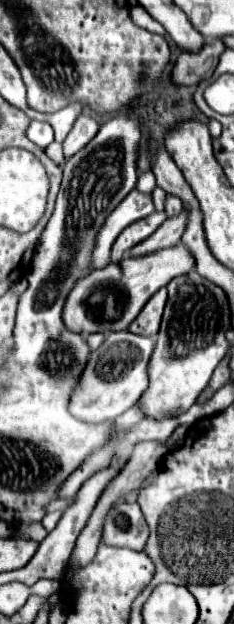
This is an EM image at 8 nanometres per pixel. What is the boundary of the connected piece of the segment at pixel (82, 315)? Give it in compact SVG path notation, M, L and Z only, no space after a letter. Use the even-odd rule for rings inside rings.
M184 243L160 249L142 257L128 257L120 263L108 263L102 269L90 271L82 277L70 291L64 305L64 323L70 331L90 335L90 333L112 333L124 331L138 317L148 299L174 277L188 273L196 265L194 255Z

